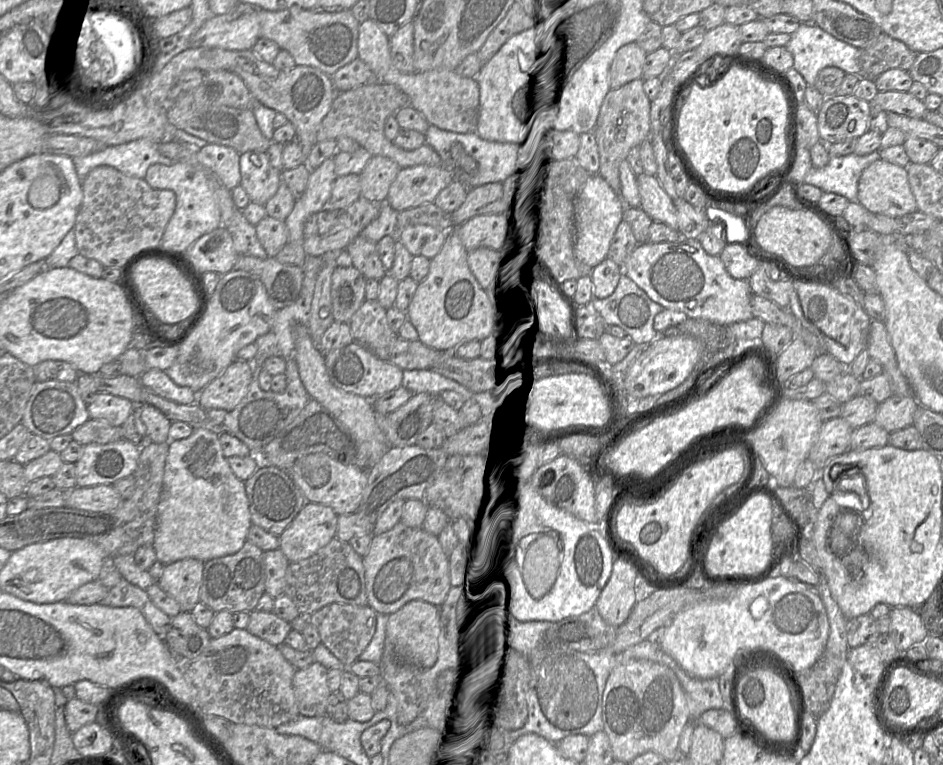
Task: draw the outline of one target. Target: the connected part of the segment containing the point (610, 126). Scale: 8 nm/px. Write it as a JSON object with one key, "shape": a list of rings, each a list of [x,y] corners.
{"shape":[[[634,80],[617,90],[609,90],[594,128],[600,158],[599,177],[619,195],[619,165],[629,151],[649,139],[650,103],[643,90],[644,80]]]}

